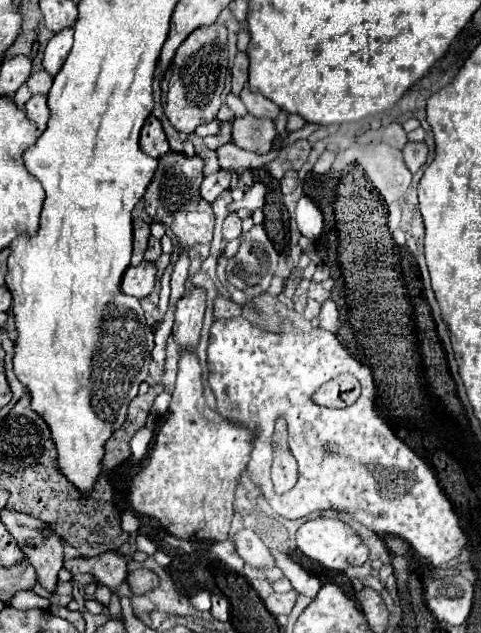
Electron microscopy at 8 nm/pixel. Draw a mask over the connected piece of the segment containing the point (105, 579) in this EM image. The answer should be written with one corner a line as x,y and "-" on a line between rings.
106,551
98,557
90,559
73,558
64,561
64,567
75,575
77,573
90,573
110,591
116,591
128,575
128,559
120,551

